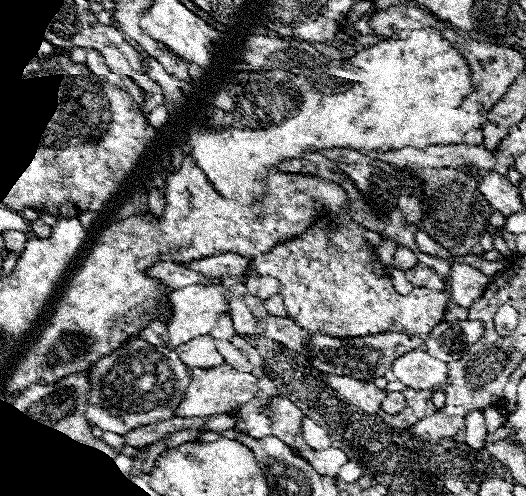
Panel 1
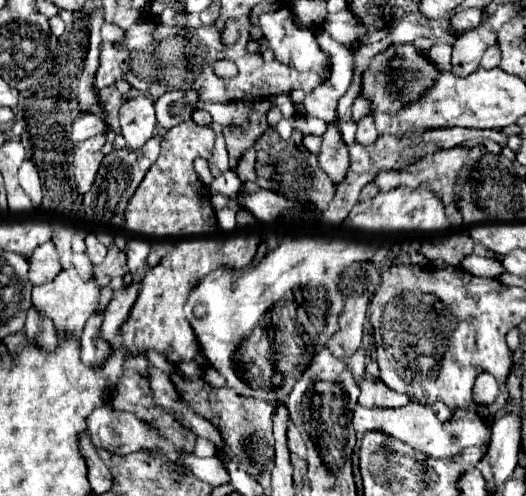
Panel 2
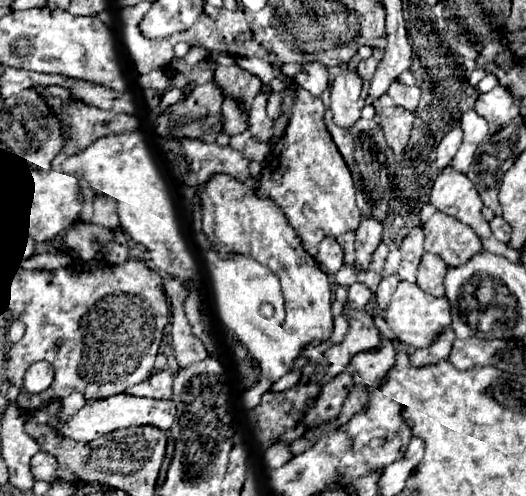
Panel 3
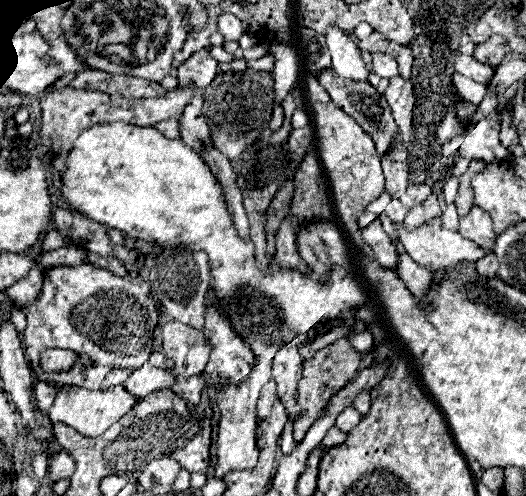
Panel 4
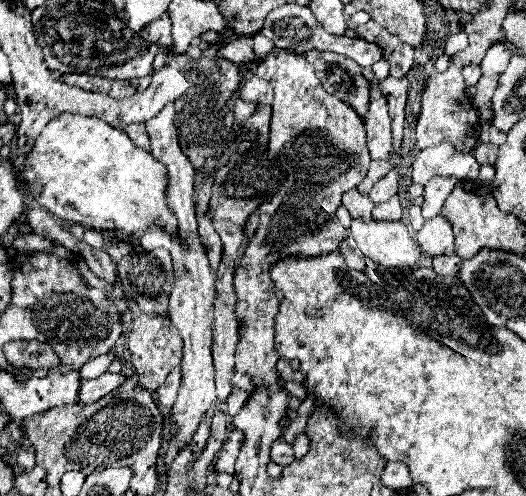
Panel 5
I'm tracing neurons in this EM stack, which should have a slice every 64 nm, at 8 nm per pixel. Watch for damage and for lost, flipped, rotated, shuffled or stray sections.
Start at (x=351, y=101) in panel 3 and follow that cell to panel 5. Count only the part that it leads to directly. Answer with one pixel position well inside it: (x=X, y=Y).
(x=328, y=8)

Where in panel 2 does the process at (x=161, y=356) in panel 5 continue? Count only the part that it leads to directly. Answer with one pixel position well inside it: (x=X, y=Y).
(x=356, y=365)

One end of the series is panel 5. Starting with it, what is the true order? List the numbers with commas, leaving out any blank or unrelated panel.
5, 4, 1, 2, 3

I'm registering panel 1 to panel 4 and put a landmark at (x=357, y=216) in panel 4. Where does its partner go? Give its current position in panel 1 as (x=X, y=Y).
(x=281, y=283)

